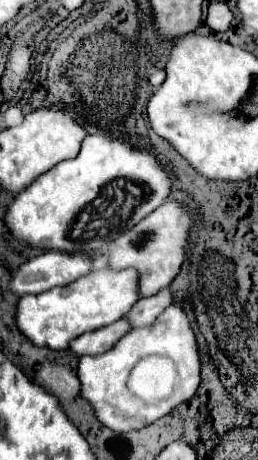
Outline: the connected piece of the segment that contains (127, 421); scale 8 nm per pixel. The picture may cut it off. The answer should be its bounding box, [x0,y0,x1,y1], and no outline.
[77,306,201,434]

